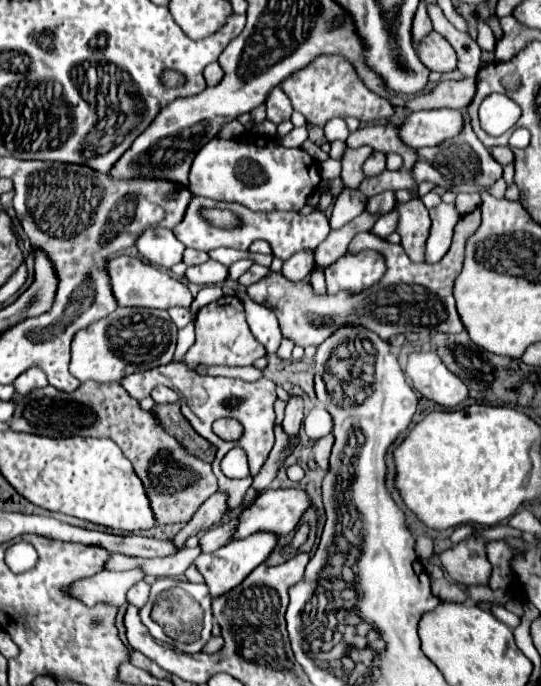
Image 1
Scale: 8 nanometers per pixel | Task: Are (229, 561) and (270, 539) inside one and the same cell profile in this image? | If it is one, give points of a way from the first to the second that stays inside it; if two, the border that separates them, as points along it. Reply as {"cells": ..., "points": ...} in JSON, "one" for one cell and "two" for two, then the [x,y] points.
{"cells":"one","points":[[249,546]]}

